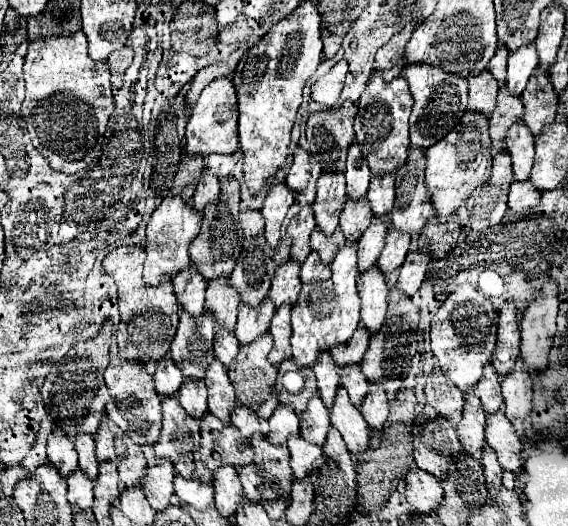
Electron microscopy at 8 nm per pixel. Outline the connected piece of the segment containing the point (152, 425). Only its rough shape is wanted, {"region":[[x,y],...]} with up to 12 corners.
{"region":[[113,359],[105,411],[137,445],[161,431],[161,397],[145,363]]}

